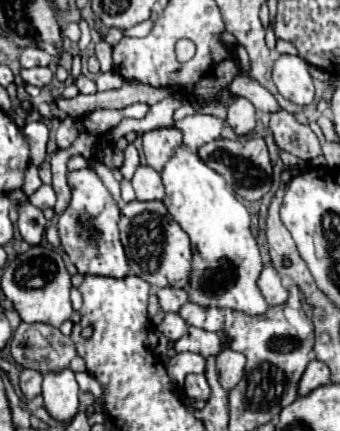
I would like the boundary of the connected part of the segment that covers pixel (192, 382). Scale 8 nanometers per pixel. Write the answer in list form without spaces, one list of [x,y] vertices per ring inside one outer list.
[[[186,375],[186,395],[190,399],[206,401],[210,397],[210,385],[206,381],[206,375]]]

